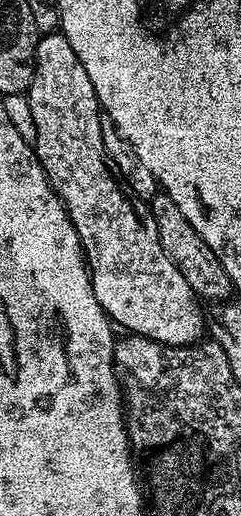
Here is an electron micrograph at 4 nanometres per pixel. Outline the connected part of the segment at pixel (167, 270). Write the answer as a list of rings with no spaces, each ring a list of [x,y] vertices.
[[[54,31],[48,36],[46,33],[39,37],[35,51],[35,76],[25,95],[29,110],[33,110],[33,126],[37,126],[33,141],[35,153],[45,170],[47,181],[51,183],[51,189],[67,207],[67,217],[77,230],[87,261],[87,271],[91,274],[93,294],[97,294],[97,302],[101,302],[112,321],[118,327],[120,324],[127,328],[123,330],[128,333],[153,338],[169,346],[198,344],[205,336],[205,312],[201,301],[189,282],[185,282],[181,270],[173,266],[169,254],[161,250],[161,242],[157,238],[157,222],[153,222],[150,207],[132,195],[122,176],[107,159],[101,134],[99,99],[93,90],[93,82],[89,82],[89,74],[85,74],[81,58],[73,54],[69,38],[65,38],[62,31]]]

